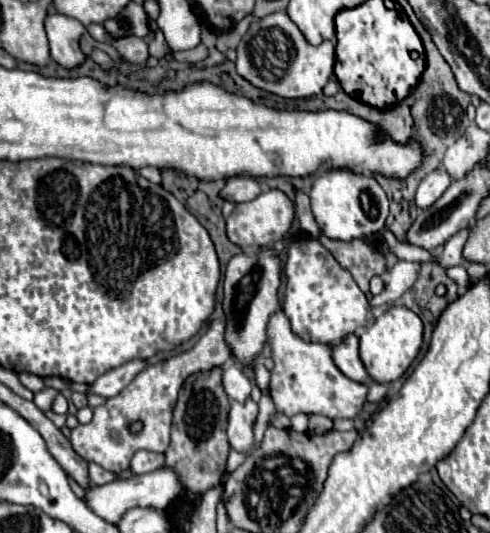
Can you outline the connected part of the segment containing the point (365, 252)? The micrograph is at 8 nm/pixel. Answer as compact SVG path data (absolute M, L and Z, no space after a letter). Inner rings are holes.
M320 235L320 243L336 257L336 261L348 269L358 283L358 287L366 293L368 281L374 275L386 273L386 259L382 253L372 249L370 243L354 239L354 241L332 241L324 235Z

